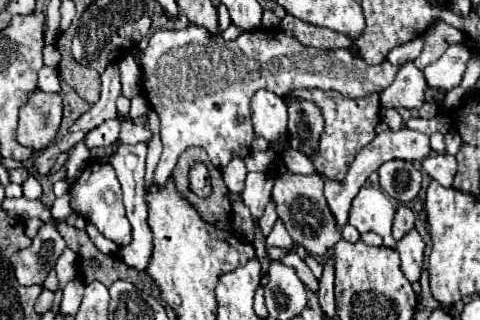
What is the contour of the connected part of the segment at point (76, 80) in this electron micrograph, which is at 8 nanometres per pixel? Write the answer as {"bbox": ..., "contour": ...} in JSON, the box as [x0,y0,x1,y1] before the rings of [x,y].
{"bbox":[56,28,100,102],"contour":[[[68,28],[66,32],[60,34],[58,42],[56,42],[56,48],[60,50],[62,54],[62,60],[58,64],[58,74],[60,78],[70,84],[84,100],[88,102],[96,102],[98,96],[100,96],[100,74],[90,68],[90,66],[82,66],[80,62],[74,60],[72,52],[70,52],[70,42],[72,42],[72,32],[74,28]]]}

